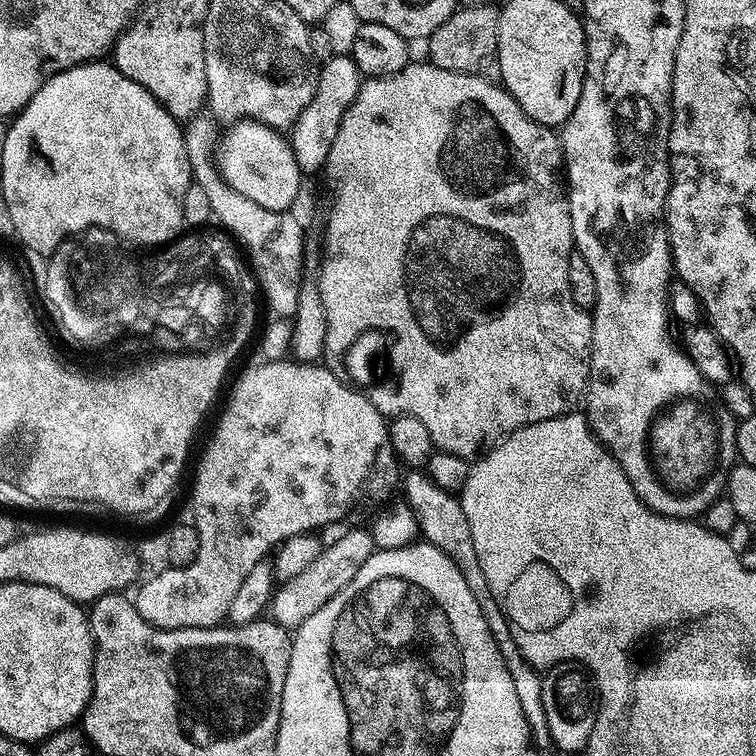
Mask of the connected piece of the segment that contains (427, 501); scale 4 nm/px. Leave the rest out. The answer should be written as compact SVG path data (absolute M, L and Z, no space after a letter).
M412 470L403 477L403 499L416 515L416 524L423 543L433 544L458 570L462 570L462 578L466 578L466 586L470 586L470 594L478 598L478 607L482 609L482 618L486 618L486 626L490 626L490 634L494 634L494 642L506 662L506 670L510 670L510 679L514 682L514 691L518 693L518 703L522 705L522 714L530 729L530 740L540 748L549 747L546 712L542 710L541 673L518 650L514 638L510 634L508 620L504 611L498 606L494 594L490 590L490 582L486 582L486 574L482 574L482 566L478 562L478 554L474 550L474 537L470 534L470 521L466 518L466 510L460 505L459 495L446 492L434 486L434 482L423 471Z

